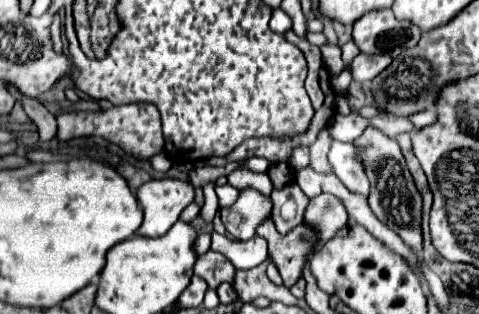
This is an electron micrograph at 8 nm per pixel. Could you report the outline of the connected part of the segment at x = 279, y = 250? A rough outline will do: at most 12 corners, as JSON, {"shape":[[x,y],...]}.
{"shape":[[268,220],[266,238],[270,260],[290,288],[302,276],[314,232],[300,224],[282,236]]}

